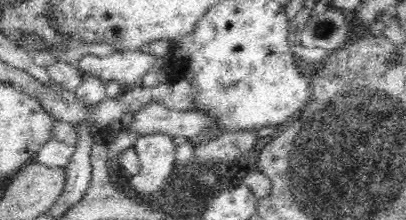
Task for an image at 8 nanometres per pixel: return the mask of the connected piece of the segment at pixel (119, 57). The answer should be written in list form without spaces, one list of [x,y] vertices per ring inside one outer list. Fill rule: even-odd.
[[[140,50],[114,51],[110,55],[82,57],[77,68],[82,76],[96,76],[105,82],[118,82],[124,88],[140,84],[146,72],[152,70],[156,58]]]

